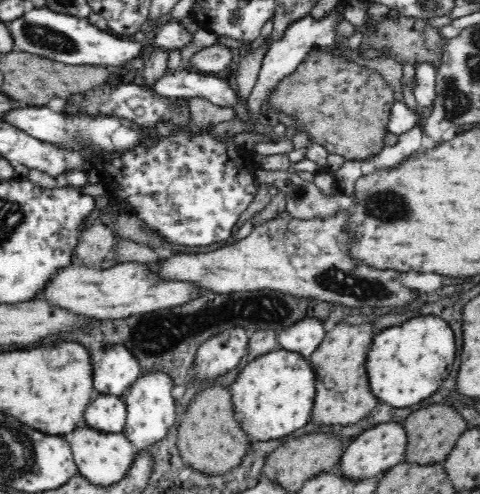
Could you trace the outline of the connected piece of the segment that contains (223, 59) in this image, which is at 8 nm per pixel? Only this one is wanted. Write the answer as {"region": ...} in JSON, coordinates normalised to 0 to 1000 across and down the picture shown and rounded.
{"region":[[[452,89],[423,95],[392,121],[396,134],[421,150],[454,152],[479,134],[496,113],[494,103]]]}

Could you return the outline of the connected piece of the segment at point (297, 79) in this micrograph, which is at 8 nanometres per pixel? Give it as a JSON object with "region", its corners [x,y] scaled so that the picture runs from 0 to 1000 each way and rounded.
{"region":[[[669,97],[646,101],[613,148],[571,174],[550,223],[592,229],[596,249],[608,241],[621,245],[621,259],[642,271],[644,287],[675,298],[683,312],[754,326],[785,314],[800,298],[808,231],[823,211],[821,190],[781,142]]]}

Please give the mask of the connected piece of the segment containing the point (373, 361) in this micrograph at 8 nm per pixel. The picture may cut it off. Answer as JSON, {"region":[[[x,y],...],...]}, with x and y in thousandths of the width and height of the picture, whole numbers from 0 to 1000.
{"region":[[[913,640],[854,644],[846,656],[804,664],[779,680],[767,717],[767,761],[779,802],[821,826],[846,826],[900,802],[933,761],[933,741],[946,737],[950,696],[938,660]]]}

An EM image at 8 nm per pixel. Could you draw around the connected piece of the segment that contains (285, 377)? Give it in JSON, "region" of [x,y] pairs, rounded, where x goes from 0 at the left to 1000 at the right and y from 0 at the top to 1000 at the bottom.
{"region":[[[592,706],[569,709],[513,737],[492,773],[475,783],[504,870],[538,893],[585,895],[592,883],[642,858],[660,787],[656,753],[640,723]]]}

